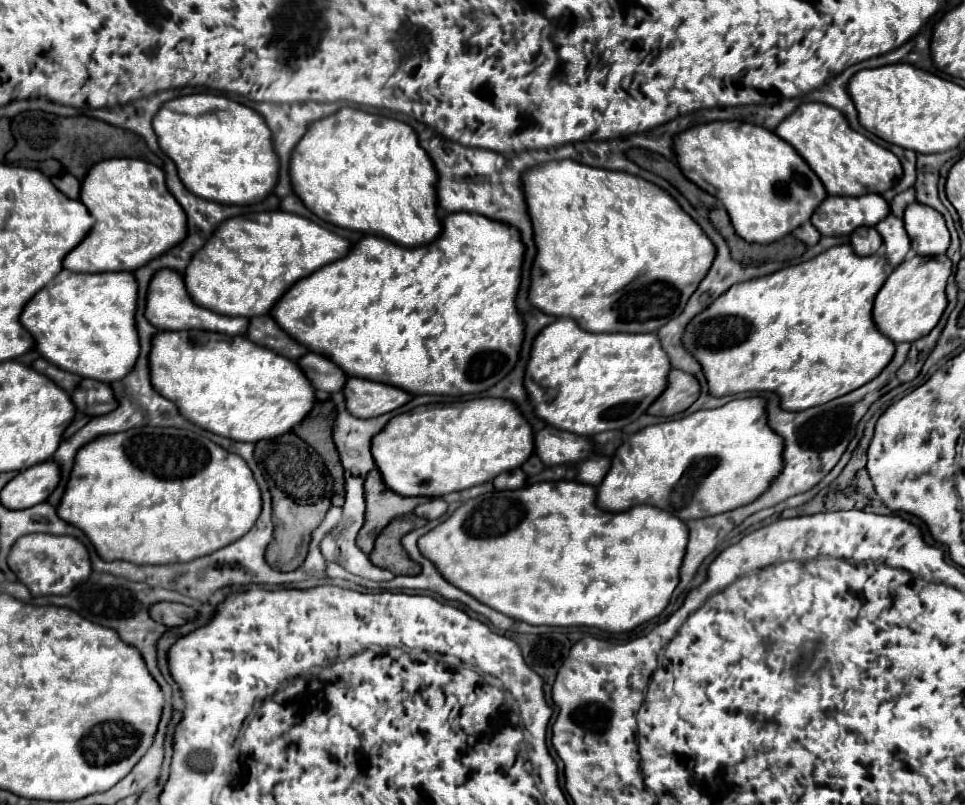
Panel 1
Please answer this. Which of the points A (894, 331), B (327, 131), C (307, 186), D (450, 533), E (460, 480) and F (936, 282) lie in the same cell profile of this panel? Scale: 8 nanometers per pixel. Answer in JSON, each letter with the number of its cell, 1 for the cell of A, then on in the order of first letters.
{"A":1,"B":2,"C":2,"D":3,"E":4,"F":1}

